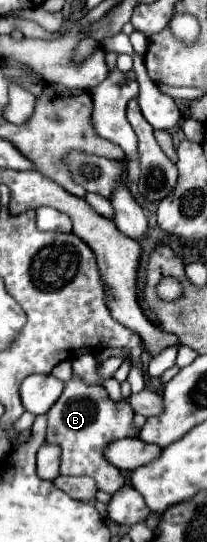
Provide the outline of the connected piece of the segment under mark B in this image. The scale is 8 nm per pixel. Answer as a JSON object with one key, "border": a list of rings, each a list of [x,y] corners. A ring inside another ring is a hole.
{"border":[[[75,375],[65,383],[65,389],[63,389],[59,401],[55,401],[55,405],[47,411],[47,441],[61,445],[61,451],[63,451],[61,475],[89,475],[97,481],[97,487],[109,495],[117,493],[125,485],[125,479],[117,467],[103,461],[103,449],[105,449],[105,445],[109,445],[115,439],[137,437],[137,433],[139,433],[139,429],[133,427],[133,409],[125,401],[113,401],[105,393],[103,387],[87,385],[81,377],[75,377]]]}

